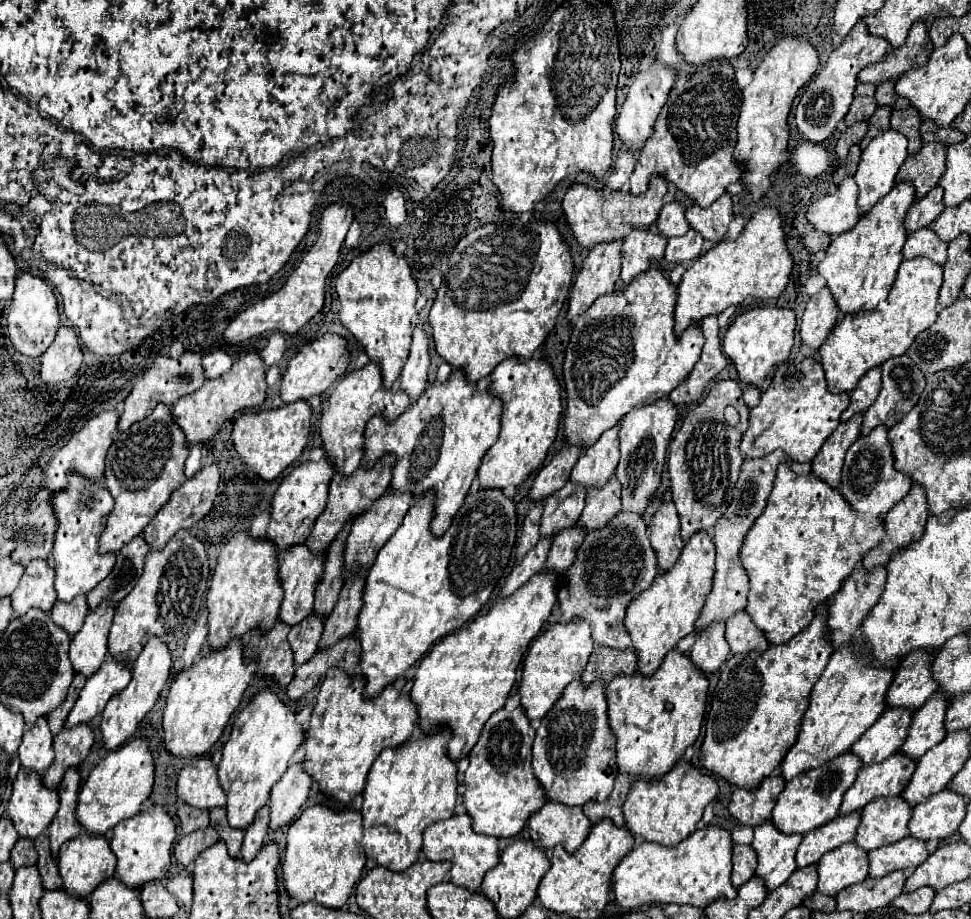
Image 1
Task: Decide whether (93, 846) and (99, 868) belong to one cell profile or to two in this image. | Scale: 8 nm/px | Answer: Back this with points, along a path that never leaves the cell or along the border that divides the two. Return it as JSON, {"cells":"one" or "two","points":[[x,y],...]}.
{"cells":"one","points":[[98,857]]}

